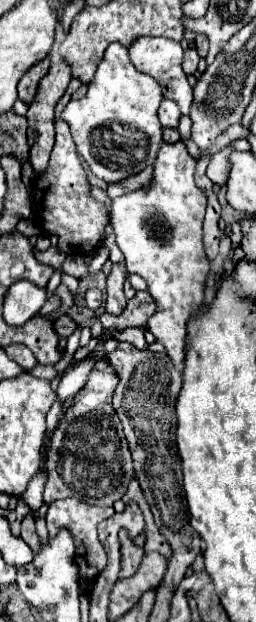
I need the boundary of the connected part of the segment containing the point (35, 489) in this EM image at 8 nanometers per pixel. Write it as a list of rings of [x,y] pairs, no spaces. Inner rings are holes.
[[[38,472],[38,474],[30,480],[26,492],[24,492],[22,496],[19,496],[20,500],[22,500],[32,512],[36,512],[36,510],[42,506],[42,488],[44,488],[44,480],[46,480],[46,474]]]

